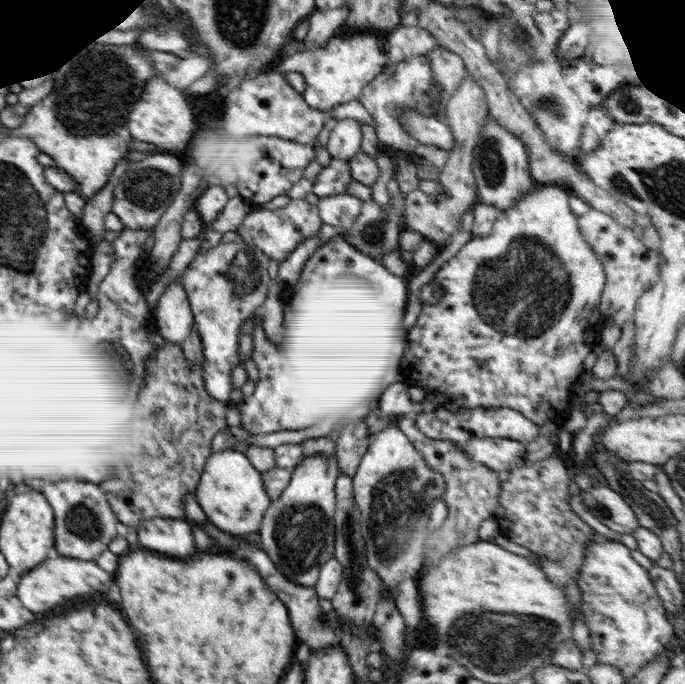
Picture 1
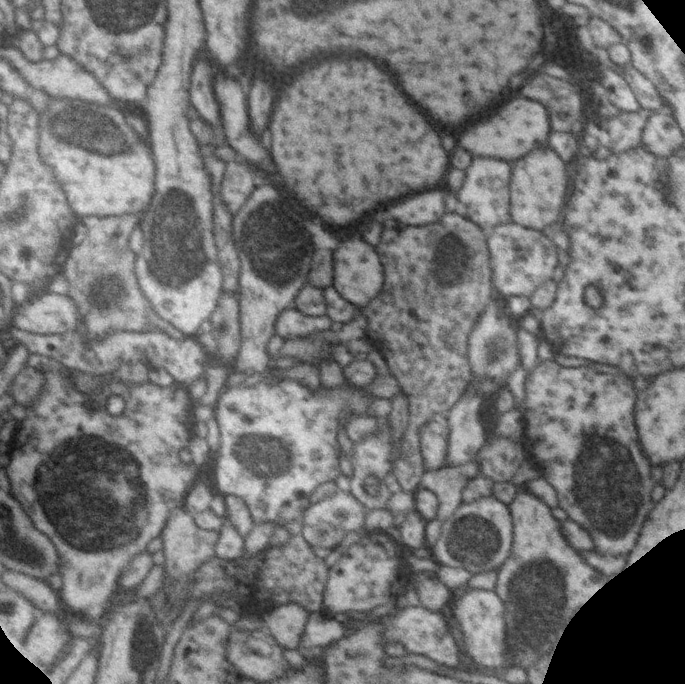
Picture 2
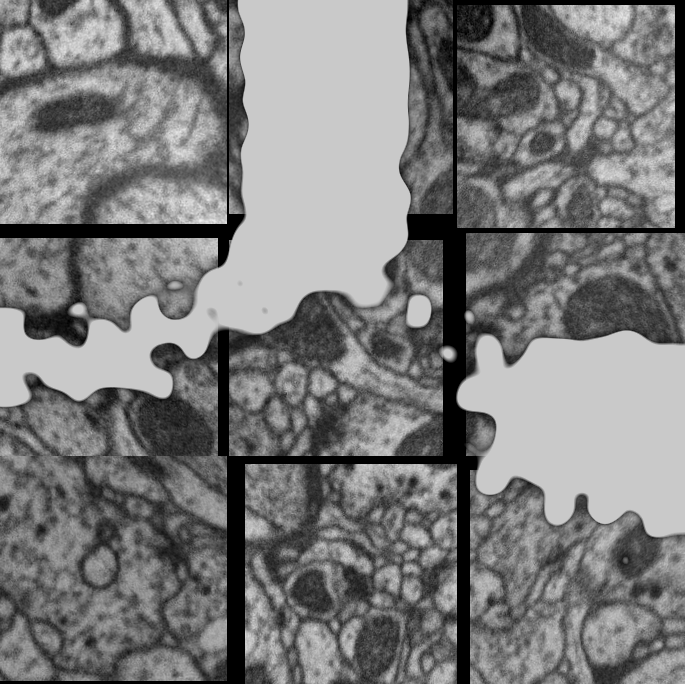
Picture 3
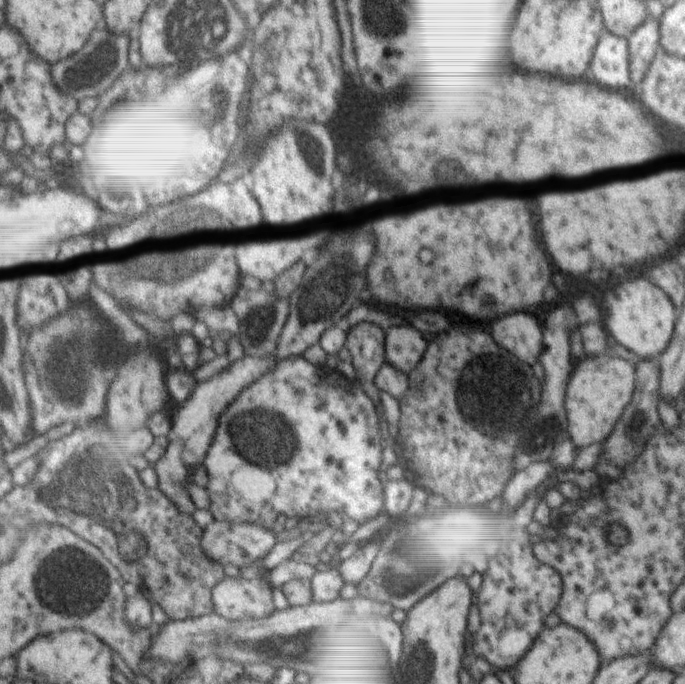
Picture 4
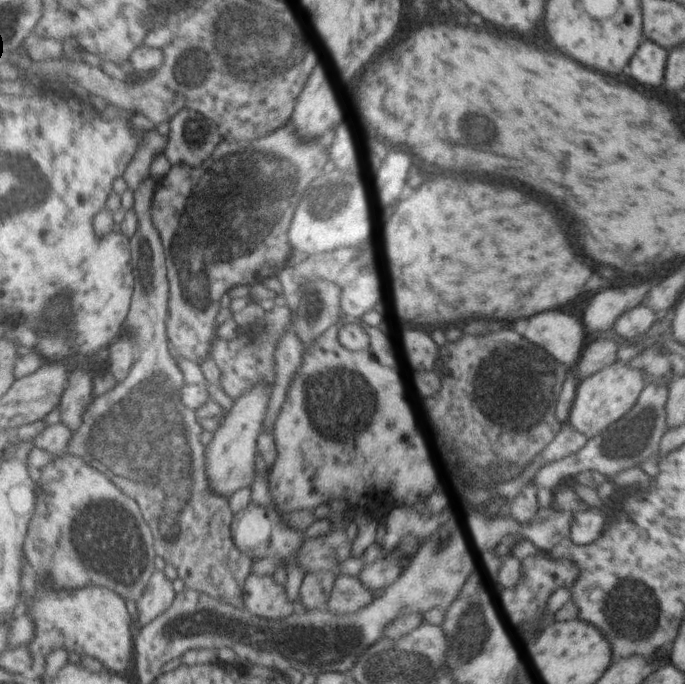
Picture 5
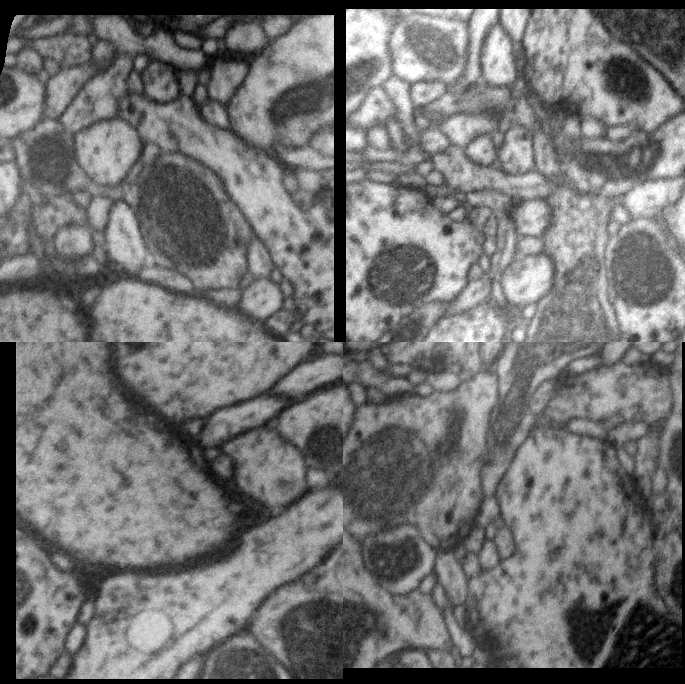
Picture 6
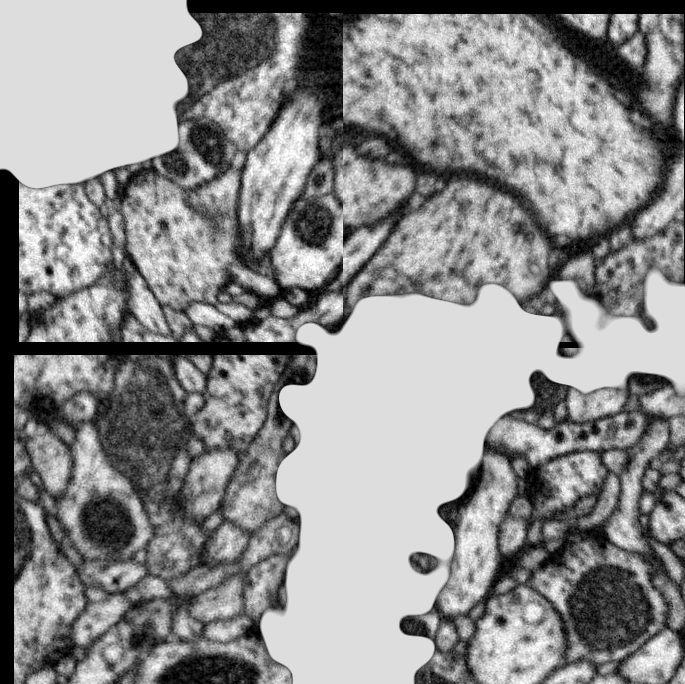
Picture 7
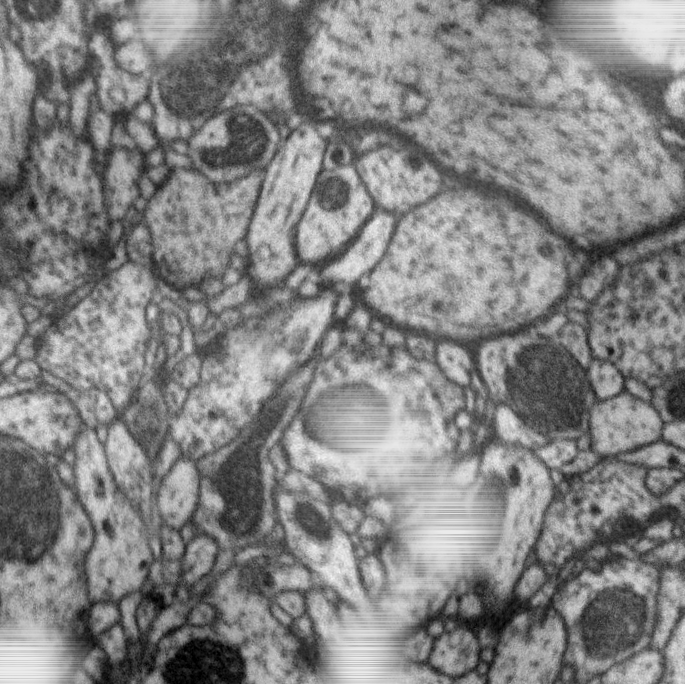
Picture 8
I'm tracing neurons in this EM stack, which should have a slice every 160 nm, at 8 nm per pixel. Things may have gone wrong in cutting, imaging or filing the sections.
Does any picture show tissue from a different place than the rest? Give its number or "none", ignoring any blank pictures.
none

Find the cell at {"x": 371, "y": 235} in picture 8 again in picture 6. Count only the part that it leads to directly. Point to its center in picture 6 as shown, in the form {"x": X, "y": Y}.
{"x": 238, "y": 416}

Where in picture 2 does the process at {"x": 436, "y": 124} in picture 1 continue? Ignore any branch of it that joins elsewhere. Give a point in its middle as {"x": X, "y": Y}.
{"x": 258, "y": 655}

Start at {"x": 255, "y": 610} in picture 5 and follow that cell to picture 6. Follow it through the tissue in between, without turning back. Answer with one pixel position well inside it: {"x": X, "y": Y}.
{"x": 515, "y": 152}

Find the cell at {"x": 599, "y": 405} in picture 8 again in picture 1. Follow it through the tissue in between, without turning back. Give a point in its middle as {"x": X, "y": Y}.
{"x": 25, "y": 536}

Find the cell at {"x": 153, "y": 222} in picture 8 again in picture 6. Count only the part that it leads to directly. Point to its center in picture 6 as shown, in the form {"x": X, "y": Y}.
{"x": 422, "y": 458}

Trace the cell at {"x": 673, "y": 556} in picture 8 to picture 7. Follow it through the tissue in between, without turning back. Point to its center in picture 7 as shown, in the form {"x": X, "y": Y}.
{"x": 670, "y": 522}

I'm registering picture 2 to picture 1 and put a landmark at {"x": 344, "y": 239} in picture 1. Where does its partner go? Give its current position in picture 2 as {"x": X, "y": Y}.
{"x": 273, "y": 517}

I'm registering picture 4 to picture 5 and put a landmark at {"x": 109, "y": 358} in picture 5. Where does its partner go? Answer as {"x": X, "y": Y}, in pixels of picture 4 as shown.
{"x": 60, "y": 397}

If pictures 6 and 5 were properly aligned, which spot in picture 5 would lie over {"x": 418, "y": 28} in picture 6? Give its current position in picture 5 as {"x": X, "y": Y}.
{"x": 455, "y": 680}

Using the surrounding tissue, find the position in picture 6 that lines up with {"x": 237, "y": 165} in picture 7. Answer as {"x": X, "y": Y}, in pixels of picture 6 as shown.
{"x": 349, "y": 510}

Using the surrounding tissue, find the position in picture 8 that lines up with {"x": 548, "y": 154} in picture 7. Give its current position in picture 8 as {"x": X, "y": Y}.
{"x": 585, "y": 167}

